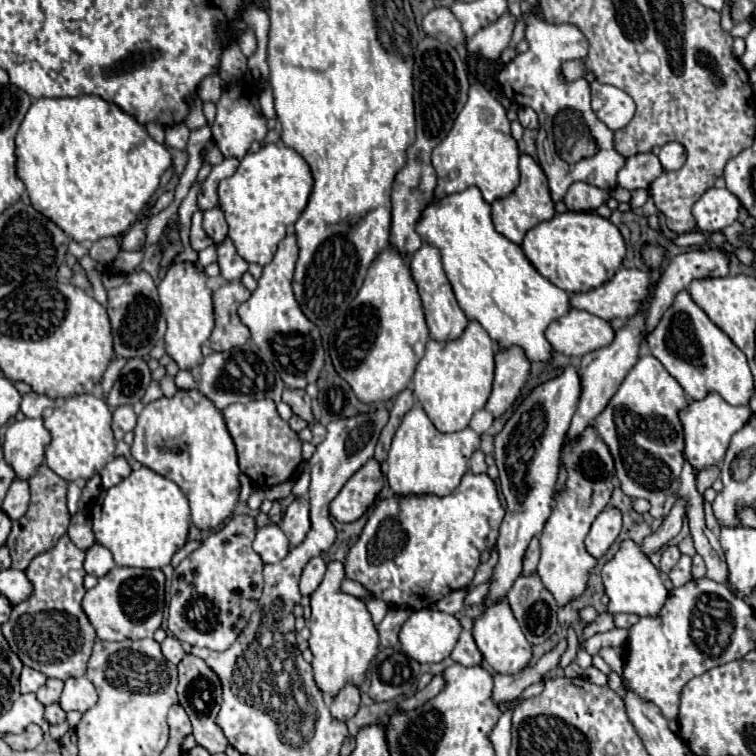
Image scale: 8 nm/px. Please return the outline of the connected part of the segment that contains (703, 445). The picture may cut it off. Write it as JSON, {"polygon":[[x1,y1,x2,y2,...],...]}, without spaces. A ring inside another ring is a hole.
{"polygon":[[708,392,706,398,702,398,702,400,690,400,688,406,678,412,682,430,684,430,686,460,696,470,708,468,710,464,720,464,728,450,728,442,730,442,732,434,736,430,740,430,740,426,744,426,744,422,748,422,750,414,752,414,752,410,748,406,732,406,732,404,724,402,716,392]]}

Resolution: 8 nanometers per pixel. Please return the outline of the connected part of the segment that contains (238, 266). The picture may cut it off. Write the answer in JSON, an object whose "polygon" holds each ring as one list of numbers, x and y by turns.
{"polygon":[[224,240,222,244,216,246,218,250,218,266,220,266,220,274,224,280,232,282,232,280,238,280,246,270,248,270,248,262,238,256,232,240]]}

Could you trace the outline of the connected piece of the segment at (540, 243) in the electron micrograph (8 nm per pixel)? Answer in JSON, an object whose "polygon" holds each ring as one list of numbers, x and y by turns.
{"polygon":[[564,212,530,228,522,240,522,250,528,262,552,284,572,294,572,290,588,290,588,286,600,286,604,278,612,278,612,270,618,270,626,254,624,238,620,230,596,212]]}

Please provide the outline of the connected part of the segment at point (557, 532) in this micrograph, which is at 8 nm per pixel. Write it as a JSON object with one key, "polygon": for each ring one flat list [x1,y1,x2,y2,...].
{"polygon":[[588,426,576,440,564,440,560,462,568,478,564,486,558,492,554,492,554,506,540,534,542,556,538,562,538,574,544,586,548,586,548,590,554,594,556,602,564,606,568,600,580,596,586,590,588,572,596,564,596,558,588,554,584,538,594,518,610,502,616,474,612,454,592,426]]}

